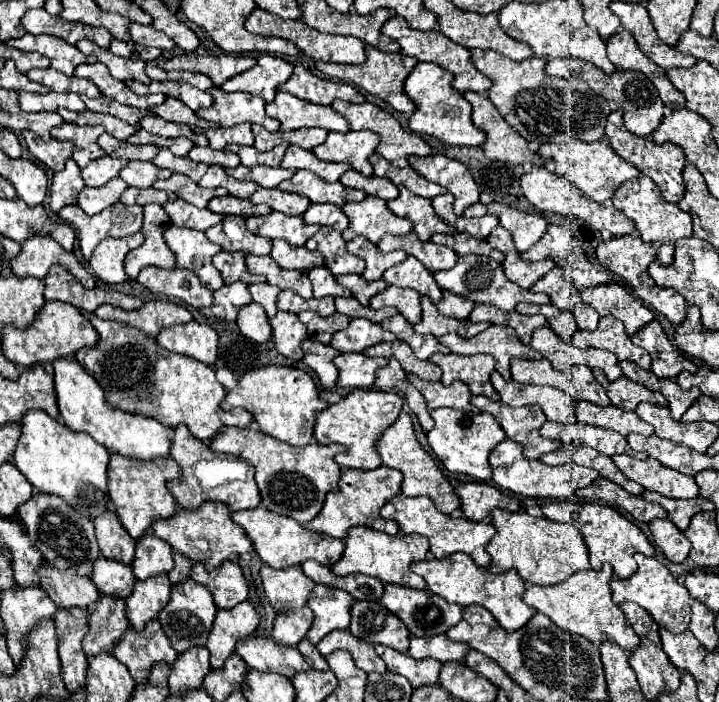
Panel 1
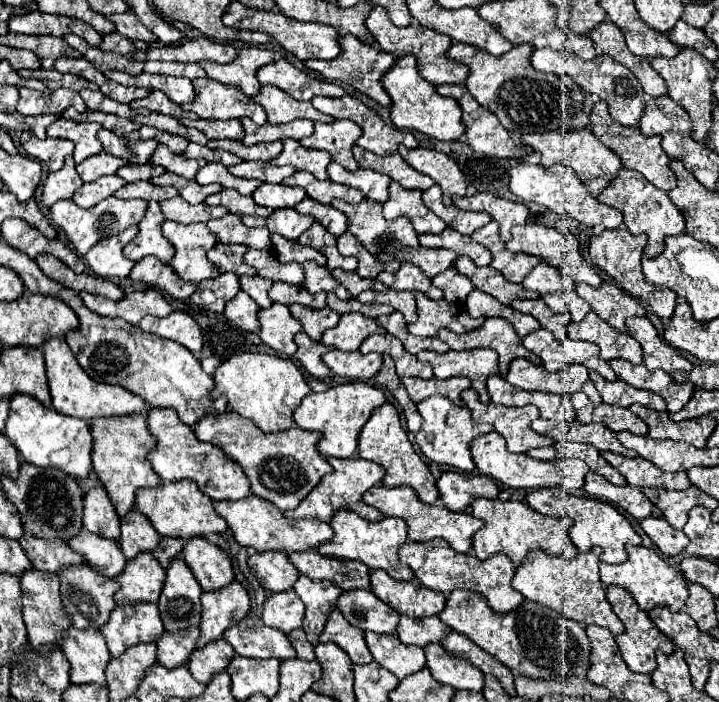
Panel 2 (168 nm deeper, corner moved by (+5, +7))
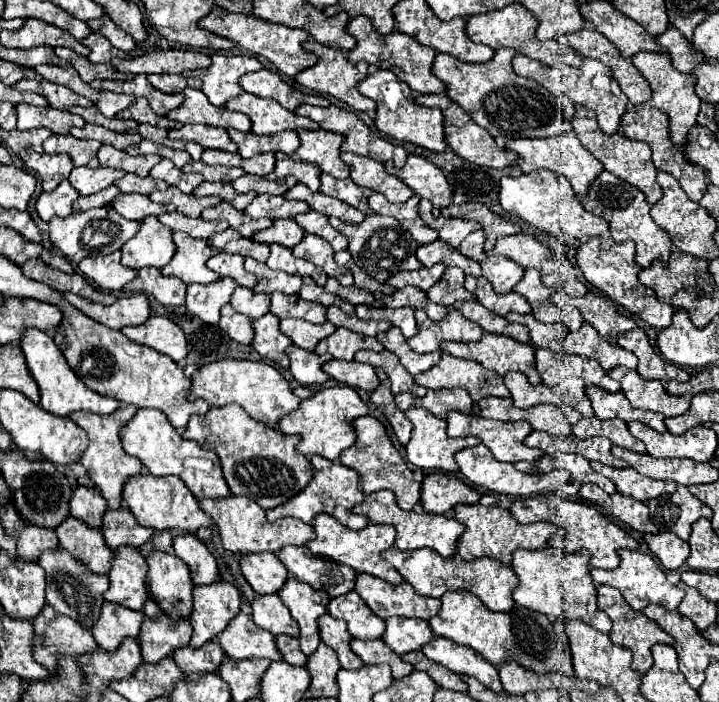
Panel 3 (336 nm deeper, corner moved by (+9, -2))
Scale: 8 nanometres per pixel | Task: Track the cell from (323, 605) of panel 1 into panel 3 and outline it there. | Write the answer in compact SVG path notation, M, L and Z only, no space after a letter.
M293 575L287 579L287 583L279 589L277 595L291 611L291 617L299 623L301 651L305 655L311 655L321 641L319 629L317 629L317 619L323 613L327 613L329 595L325 591L313 589L311 585L303 583L303 581L297 581Z

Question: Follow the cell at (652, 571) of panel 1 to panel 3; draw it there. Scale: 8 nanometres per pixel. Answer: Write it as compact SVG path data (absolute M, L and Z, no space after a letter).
M619 549L619 567L613 571L603 571L603 569L591 569L591 577L597 585L609 585L621 591L623 599L635 609L635 611L643 611L649 603L655 605L663 605L665 609L677 609L677 605L683 599L683 591L675 585L671 585L665 577L665 573L661 571L661 567L655 563L655 559L651 555L645 555L641 551L629 551L629 549Z

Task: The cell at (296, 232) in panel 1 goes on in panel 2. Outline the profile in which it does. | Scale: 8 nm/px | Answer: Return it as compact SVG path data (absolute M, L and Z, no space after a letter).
M295 208L275 210L267 218L241 216L241 220L243 220L245 226L263 226L265 224L269 228L269 232L277 232L277 234L289 238L289 240L297 240L297 236L301 236L313 224L313 216L303 216Z

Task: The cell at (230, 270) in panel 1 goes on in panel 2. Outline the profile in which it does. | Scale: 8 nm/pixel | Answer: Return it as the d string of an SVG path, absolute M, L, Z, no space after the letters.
M217 242L209 252L207 258L219 268L219 272L235 272L235 274L249 274L255 276L255 268L247 266L243 262L243 254L247 252L247 246L229 246Z

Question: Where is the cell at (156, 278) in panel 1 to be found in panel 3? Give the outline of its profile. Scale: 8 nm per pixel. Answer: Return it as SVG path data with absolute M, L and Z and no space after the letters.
M143 267L133 281L129 281L123 291L153 295L161 305L183 305L187 285L175 277L165 277L155 267Z

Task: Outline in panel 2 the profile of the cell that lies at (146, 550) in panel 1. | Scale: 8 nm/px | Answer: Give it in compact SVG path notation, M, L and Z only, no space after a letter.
M137 508L121 518L119 546L127 560L133 560L141 552L153 552L159 546L159 540L161 536Z

